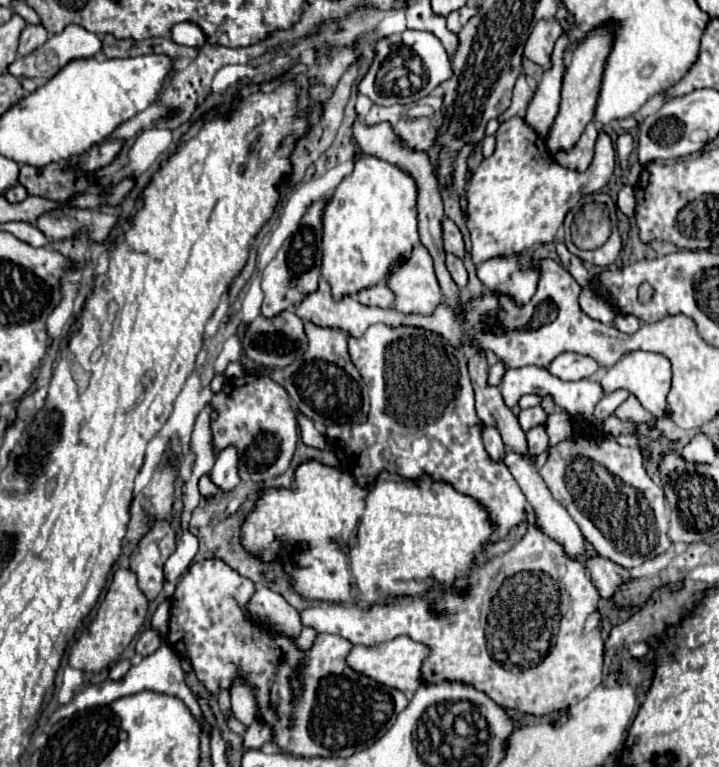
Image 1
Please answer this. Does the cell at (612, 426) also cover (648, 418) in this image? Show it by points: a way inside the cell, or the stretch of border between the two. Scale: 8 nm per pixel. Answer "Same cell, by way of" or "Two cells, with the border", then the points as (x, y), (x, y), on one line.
Two cells, with the border (613, 415), (616, 416), (617, 419), (620, 419), (621, 423), (633, 424), (633, 427), (636, 428)

